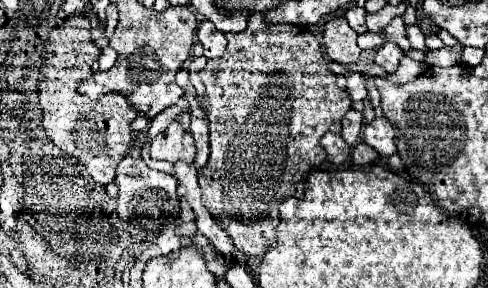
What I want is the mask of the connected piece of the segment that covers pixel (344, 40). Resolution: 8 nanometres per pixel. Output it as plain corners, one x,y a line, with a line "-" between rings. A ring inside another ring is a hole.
344,17
330,19
322,33
326,55
332,61
342,63
342,65
356,63
360,57
360,47
356,43
356,37
358,37
356,31
350,29
350,25

